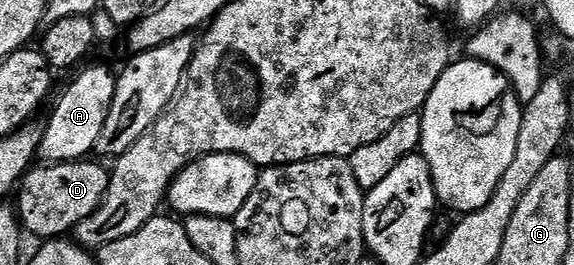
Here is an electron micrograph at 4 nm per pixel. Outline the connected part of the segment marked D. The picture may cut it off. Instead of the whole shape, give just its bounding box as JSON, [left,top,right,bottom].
[16,158,110,238]

